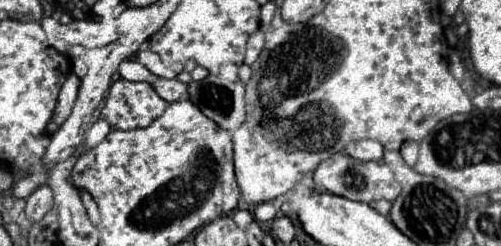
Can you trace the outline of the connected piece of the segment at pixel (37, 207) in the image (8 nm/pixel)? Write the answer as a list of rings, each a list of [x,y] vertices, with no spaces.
[[[45,183],[41,187],[37,187],[31,197],[27,199],[27,207],[25,207],[25,213],[31,221],[39,221],[49,209],[51,209],[51,203],[53,203],[53,189]]]

